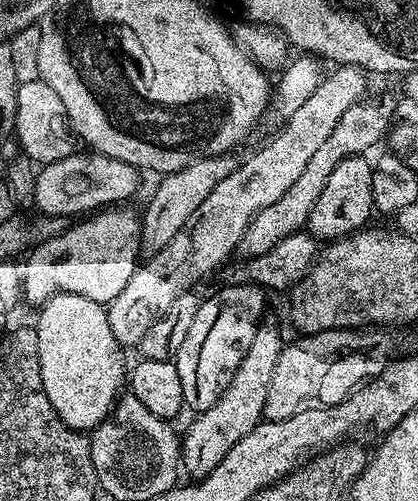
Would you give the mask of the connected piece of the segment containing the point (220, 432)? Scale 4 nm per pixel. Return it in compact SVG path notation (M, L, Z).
M271 316L266 317L256 328L254 341L251 342L246 357L231 380L231 385L210 410L200 412L191 418L193 420L181 438L182 469L190 475L190 479L198 480L209 476L211 470L223 460L228 450L231 450L231 446L261 422L264 417L267 387L270 386L275 363L284 345L285 338L280 328L275 325Z

